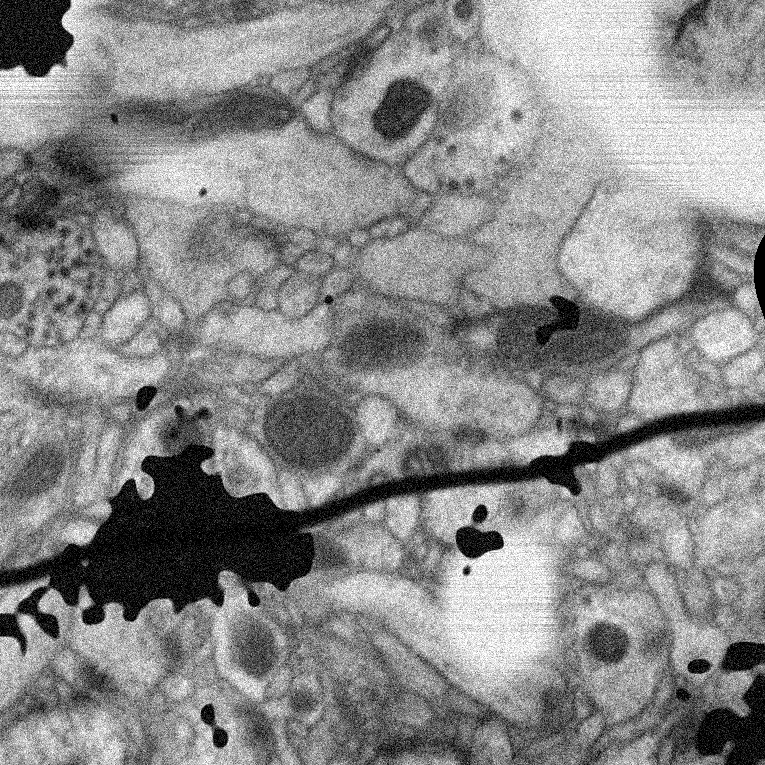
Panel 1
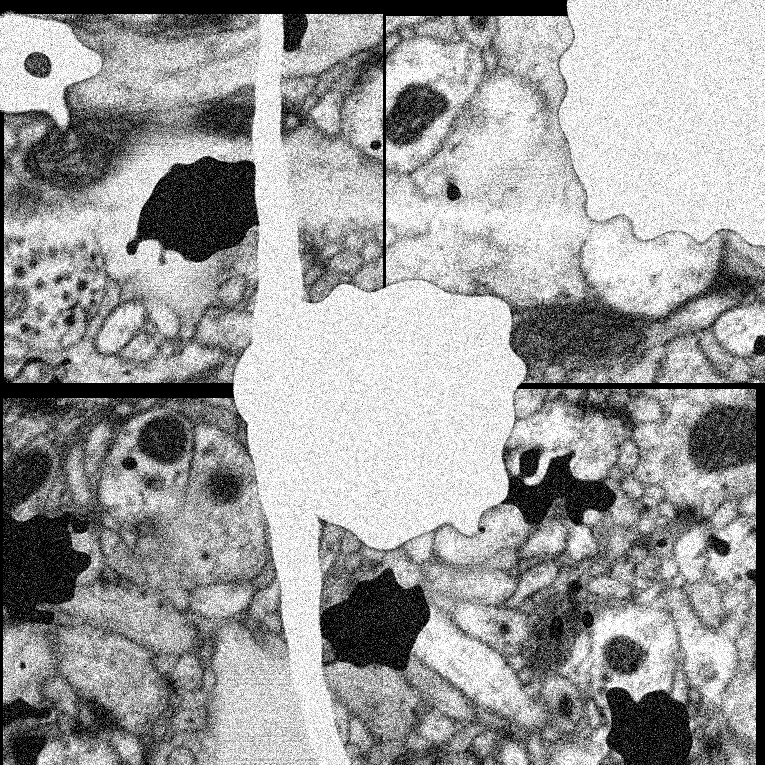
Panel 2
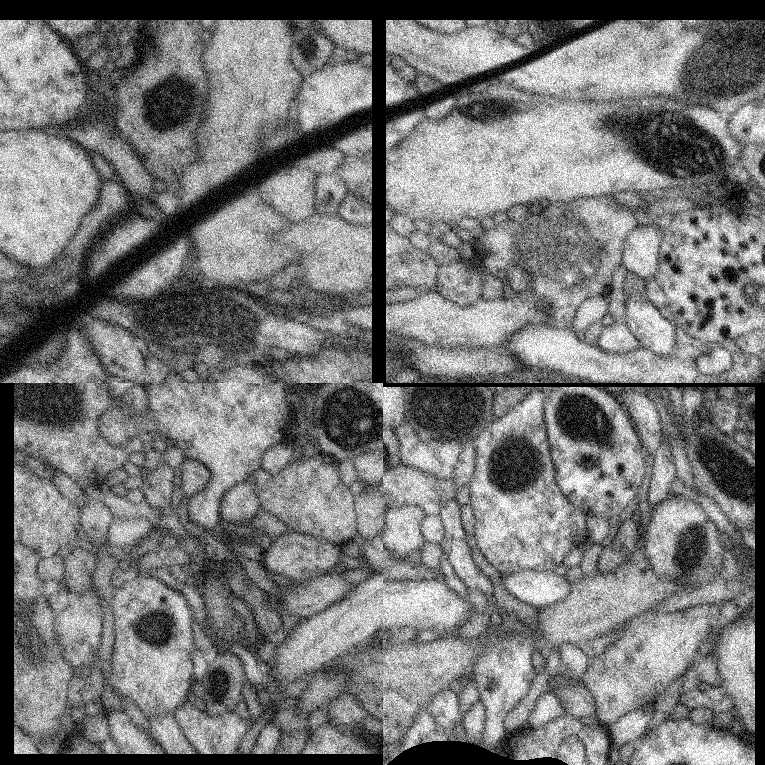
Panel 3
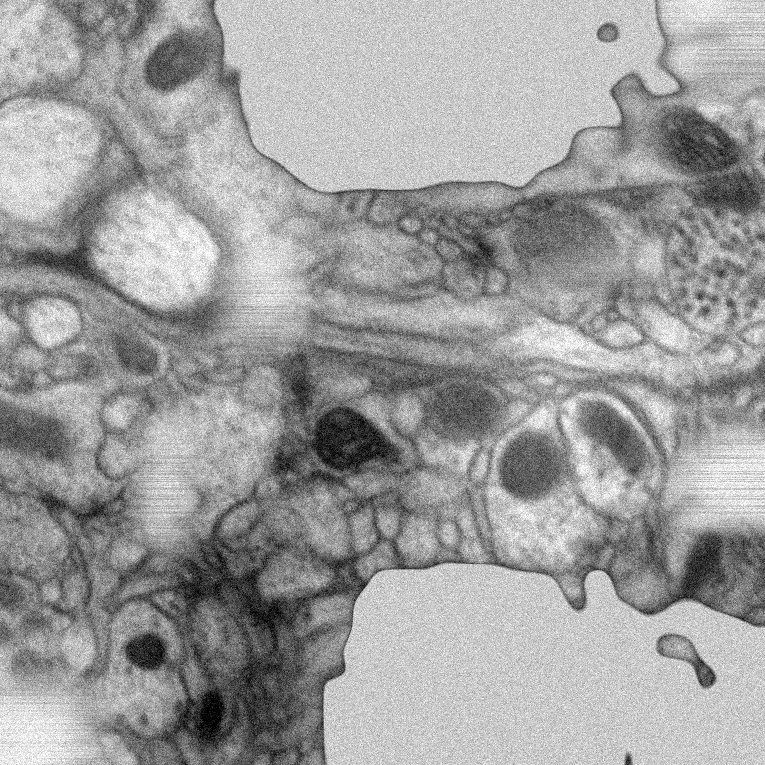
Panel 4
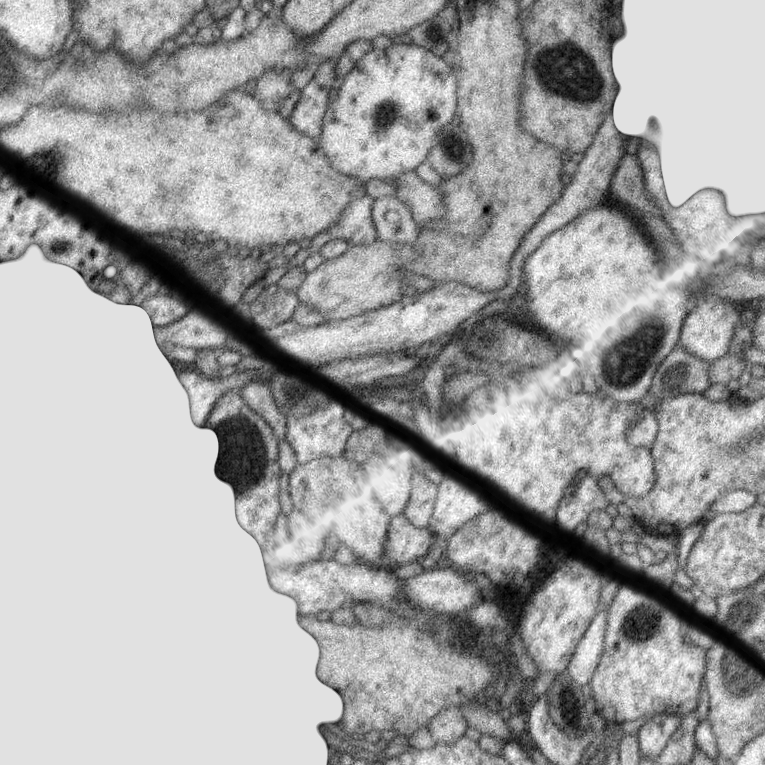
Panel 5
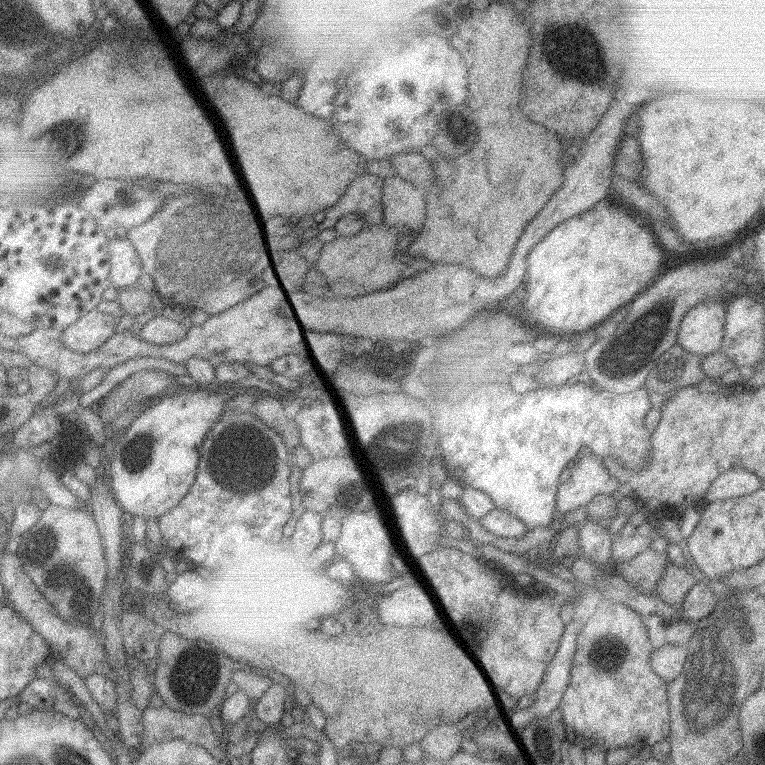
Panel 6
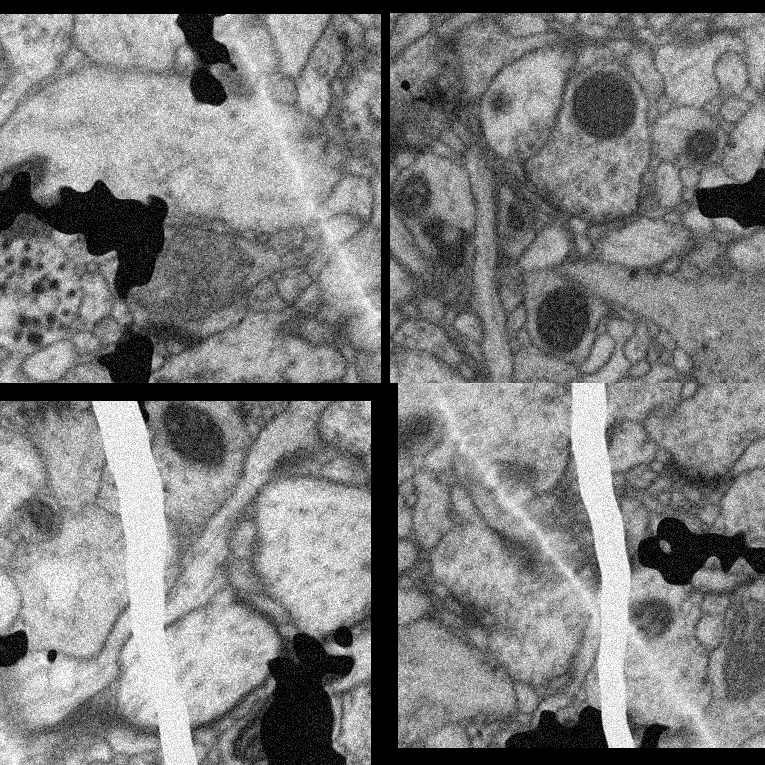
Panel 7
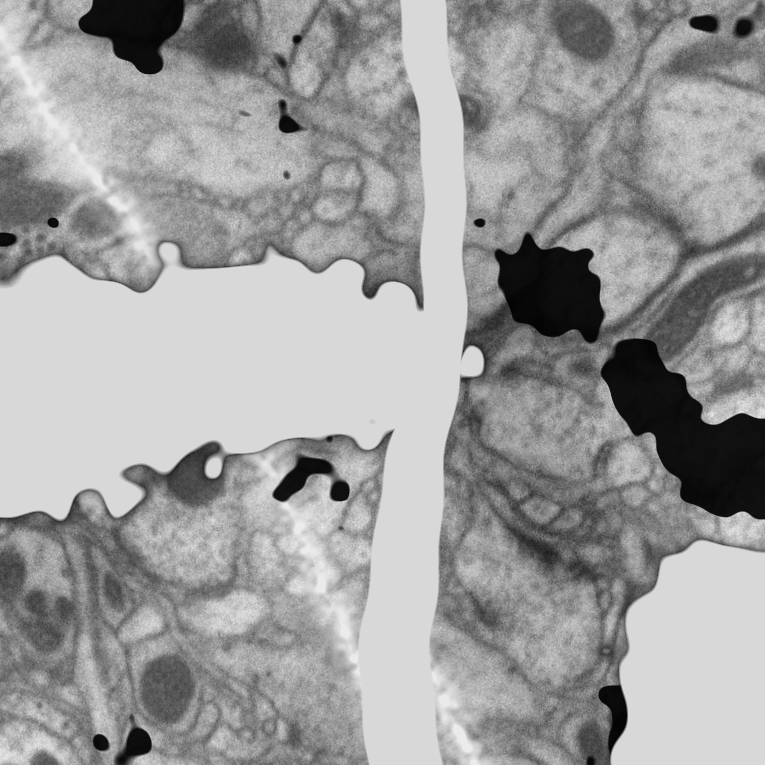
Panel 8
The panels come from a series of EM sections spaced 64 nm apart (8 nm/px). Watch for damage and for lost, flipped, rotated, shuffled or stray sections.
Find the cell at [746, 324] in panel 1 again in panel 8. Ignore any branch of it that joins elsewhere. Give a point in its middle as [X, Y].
[729, 327]

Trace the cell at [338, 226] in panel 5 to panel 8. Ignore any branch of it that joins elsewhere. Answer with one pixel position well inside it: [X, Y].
[344, 176]

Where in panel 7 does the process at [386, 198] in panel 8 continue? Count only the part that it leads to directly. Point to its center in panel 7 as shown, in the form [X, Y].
[0, 600]

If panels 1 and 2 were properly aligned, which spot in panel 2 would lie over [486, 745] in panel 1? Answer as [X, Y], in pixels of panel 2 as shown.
[500, 753]

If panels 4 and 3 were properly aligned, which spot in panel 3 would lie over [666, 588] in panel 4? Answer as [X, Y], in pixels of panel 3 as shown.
[654, 588]

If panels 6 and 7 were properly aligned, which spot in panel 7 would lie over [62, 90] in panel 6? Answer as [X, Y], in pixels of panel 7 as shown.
[38, 119]

